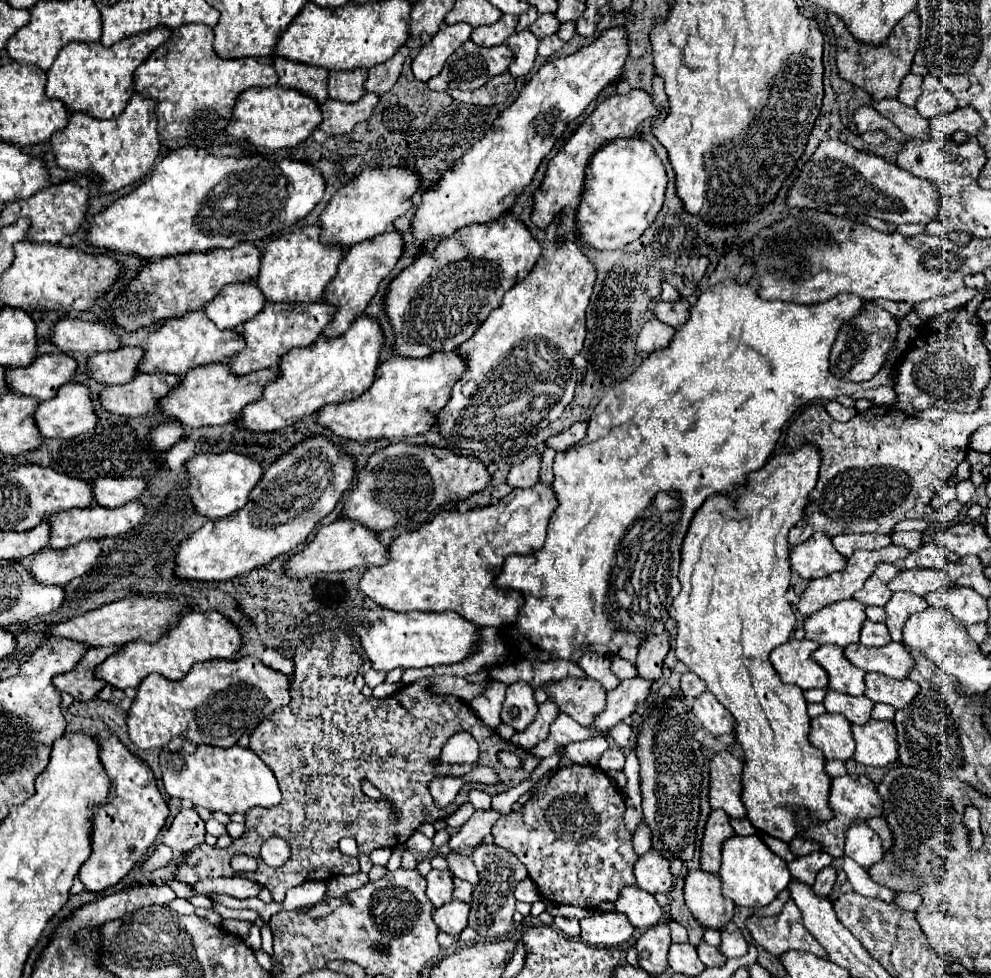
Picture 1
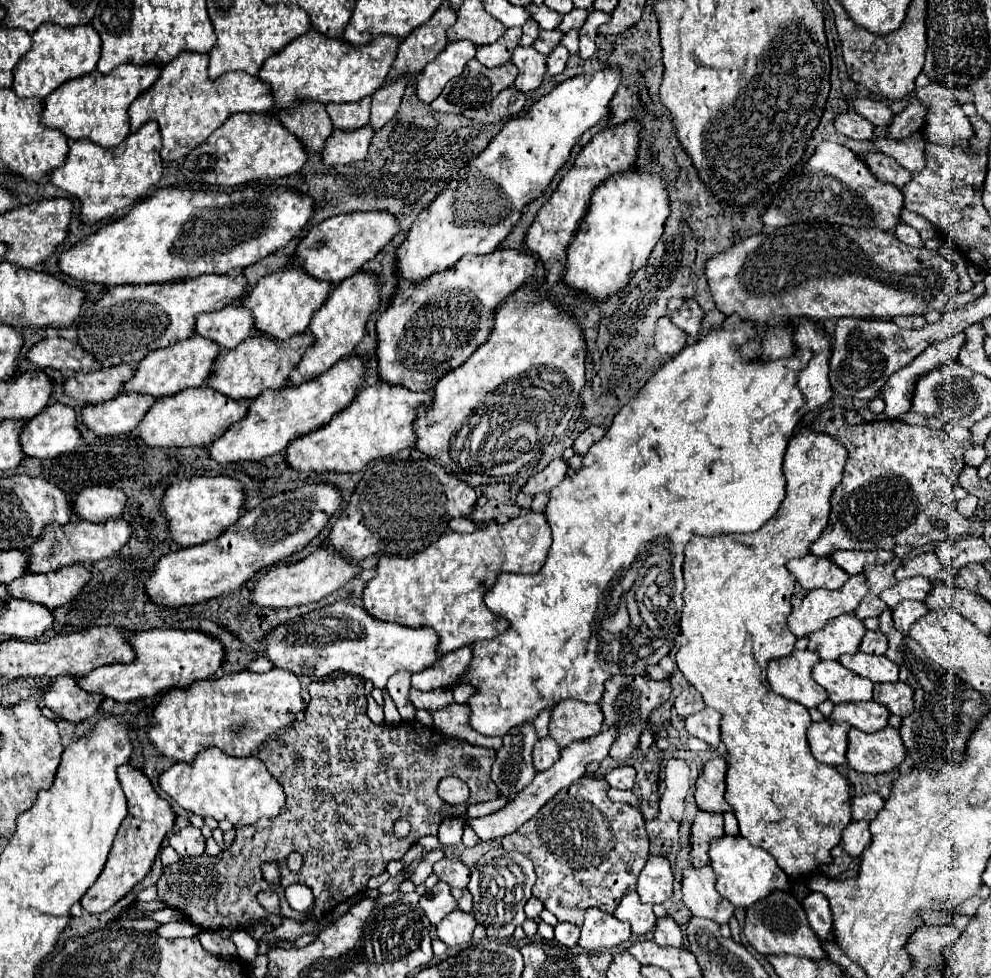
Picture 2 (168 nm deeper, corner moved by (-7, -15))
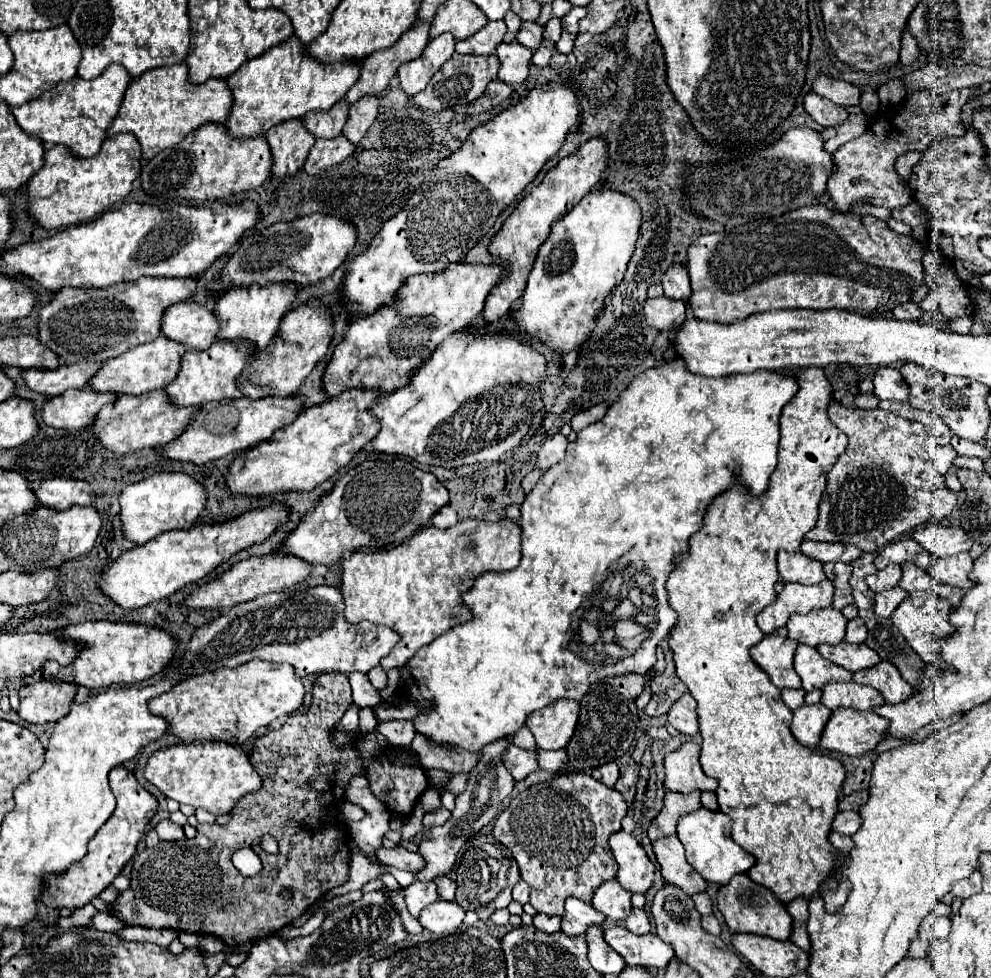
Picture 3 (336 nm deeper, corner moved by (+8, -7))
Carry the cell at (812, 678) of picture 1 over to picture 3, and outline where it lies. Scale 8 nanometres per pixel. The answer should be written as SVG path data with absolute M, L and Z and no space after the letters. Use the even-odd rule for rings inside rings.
M766 635L758 645L750 649L750 657L770 677L778 689L802 689L792 661L798 643L780 635Z

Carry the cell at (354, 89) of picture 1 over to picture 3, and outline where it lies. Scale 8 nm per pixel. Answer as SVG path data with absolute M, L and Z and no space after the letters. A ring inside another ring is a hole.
M340 99L340 103L332 107L332 111L322 111L322 113L312 111L312 115L306 115L304 125L314 137L324 137L324 139L338 137L342 135L342 127L348 119L348 109L350 105L344 103L344 99Z

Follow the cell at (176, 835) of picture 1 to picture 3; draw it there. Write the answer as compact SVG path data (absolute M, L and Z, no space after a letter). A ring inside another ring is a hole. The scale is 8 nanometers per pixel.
M170 819L160 821L154 829L156 829L156 833L162 841L180 841L180 839L184 839L184 829L180 825L172 823Z

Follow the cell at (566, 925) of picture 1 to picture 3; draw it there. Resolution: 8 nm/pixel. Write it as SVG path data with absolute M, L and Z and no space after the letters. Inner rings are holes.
M538 913L538 915L534 915L534 927L544 933L556 933L556 931L560 931L560 917Z

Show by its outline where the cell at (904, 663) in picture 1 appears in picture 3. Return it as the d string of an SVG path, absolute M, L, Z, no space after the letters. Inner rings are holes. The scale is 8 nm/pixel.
M846 641L838 643L838 645L820 645L818 647L820 655L848 671L862 671L868 667L874 667L876 663L880 663L880 657L876 651L872 651L870 647L862 645L850 645Z

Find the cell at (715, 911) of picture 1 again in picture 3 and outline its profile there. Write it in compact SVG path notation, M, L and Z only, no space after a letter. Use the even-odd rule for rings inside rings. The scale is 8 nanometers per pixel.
M676 837L658 839L652 843L652 847L654 847L654 855L660 863L662 877L668 885L680 887L680 891L688 893L690 897L708 889L708 883L700 875L696 875L696 871L686 861L684 847Z

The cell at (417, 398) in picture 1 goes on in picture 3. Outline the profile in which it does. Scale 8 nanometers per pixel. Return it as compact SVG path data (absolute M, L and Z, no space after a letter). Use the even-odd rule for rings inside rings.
M356 387L348 389L338 397L330 397L320 405L314 405L310 409L304 409L294 423L278 429L268 441L244 451L232 465L230 465L230 475L226 479L228 487L234 493L246 493L246 495L270 495L276 491L310 491L318 483L330 479L338 469L342 469L364 445L368 445L378 433L380 433L380 419L370 415L370 407L378 403L380 393L366 389L366 387Z

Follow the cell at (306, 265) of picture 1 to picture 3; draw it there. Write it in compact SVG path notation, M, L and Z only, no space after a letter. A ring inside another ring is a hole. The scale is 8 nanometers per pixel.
M268 283L264 287L232 287L228 289L216 303L214 311L220 321L220 339L248 339L254 341L258 351L268 347L268 343L276 337L276 331L282 323L282 317L292 309L296 301L298 287L294 283Z

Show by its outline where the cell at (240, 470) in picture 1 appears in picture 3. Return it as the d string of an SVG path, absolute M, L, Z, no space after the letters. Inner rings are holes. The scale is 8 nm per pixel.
M158 473L126 487L120 495L120 519L124 535L136 545L154 539L156 535L172 529L186 529L196 523L208 501L208 491L202 483L186 473Z

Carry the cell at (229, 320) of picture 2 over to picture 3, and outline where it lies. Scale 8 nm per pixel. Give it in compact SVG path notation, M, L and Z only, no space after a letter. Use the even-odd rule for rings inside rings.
M194 301L176 303L164 313L162 333L188 345L190 349L204 351L218 341L216 313L206 305L198 305Z

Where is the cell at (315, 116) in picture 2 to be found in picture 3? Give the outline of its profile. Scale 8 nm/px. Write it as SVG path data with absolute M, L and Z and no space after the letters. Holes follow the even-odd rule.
M288 119L288 123L278 123L266 133L274 157L274 175L294 175L302 169L310 147L314 145L314 135L306 131L300 119Z

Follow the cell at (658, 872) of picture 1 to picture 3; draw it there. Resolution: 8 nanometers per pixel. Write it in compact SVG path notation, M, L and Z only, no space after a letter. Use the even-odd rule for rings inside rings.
M618 831L610 839L610 849L618 861L616 879L630 893L646 893L654 885L654 865L636 837Z

